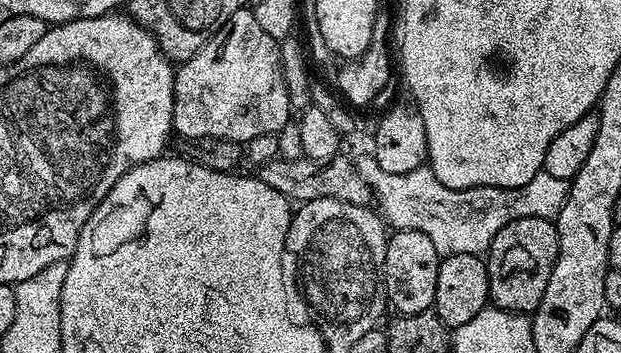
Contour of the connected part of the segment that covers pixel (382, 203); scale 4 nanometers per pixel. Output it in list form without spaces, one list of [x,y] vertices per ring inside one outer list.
[[[372,157],[357,160],[360,177],[370,186],[383,220],[399,231],[419,231],[436,245],[439,256],[456,253],[482,255],[489,251],[490,242],[508,225],[524,217],[557,220],[560,209],[570,192],[567,180],[538,171],[532,181],[519,187],[469,187],[452,189],[444,185],[423,165],[408,173],[384,173]]]

